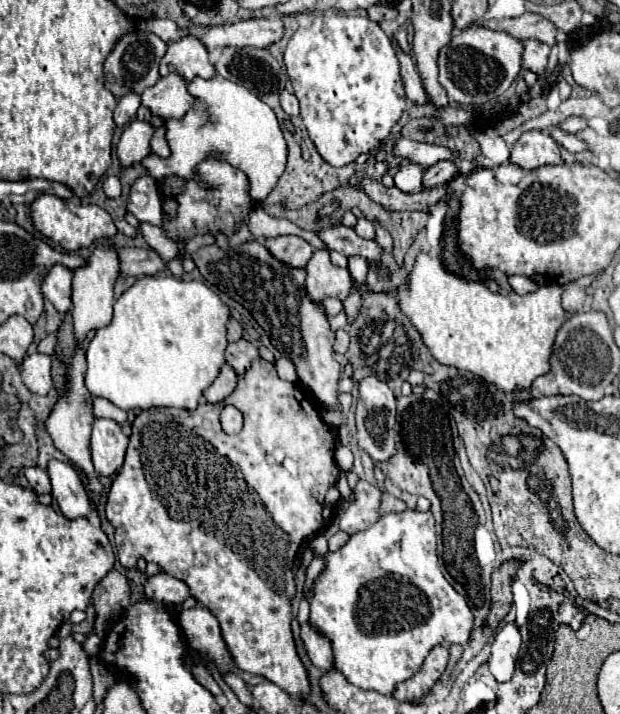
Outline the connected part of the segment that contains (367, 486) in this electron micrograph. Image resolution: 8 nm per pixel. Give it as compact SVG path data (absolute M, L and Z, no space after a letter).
M358 480L354 488L354 502L340 516L340 530L352 536L376 524L380 520L380 504L382 504L380 490L366 480Z

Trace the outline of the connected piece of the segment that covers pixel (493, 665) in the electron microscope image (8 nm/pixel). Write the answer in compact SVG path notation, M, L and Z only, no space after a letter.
M516 622L504 624L494 640L492 640L492 654L490 654L490 672L498 682L506 682L514 674L514 666L520 652L520 632Z

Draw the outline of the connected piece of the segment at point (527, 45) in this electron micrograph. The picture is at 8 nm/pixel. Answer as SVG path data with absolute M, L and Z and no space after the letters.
M524 40L522 44L524 44L524 54L522 54L524 68L528 68L536 74L542 74L546 64L548 64L550 46L546 42L540 42L540 40Z

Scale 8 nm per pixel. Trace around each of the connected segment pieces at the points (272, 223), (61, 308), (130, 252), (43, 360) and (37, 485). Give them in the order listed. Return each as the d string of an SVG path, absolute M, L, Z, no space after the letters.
M260 206L250 208L250 212L246 216L246 224L248 224L252 236L260 238L260 240L280 236L280 234L296 234L296 236L302 236L304 240L308 240L314 248L326 248L324 242L314 232L306 232L288 220L276 220L276 218L268 216Z
M62 264L50 266L44 280L42 280L44 298L48 298L60 314L68 312L70 306L72 306L72 302L70 302L70 282L72 282L72 272Z
M122 248L120 250L120 264L122 272L120 276L154 276L158 272L166 270L166 262L160 258L156 250L144 250L144 248Z
M32 354L24 360L24 374L22 382L28 386L30 392L44 396L52 388L50 378L50 356L46 354Z
M28 466L24 468L24 476L28 480L28 484L38 492L38 494L46 494L50 492L50 478L44 470L40 470L38 466Z

